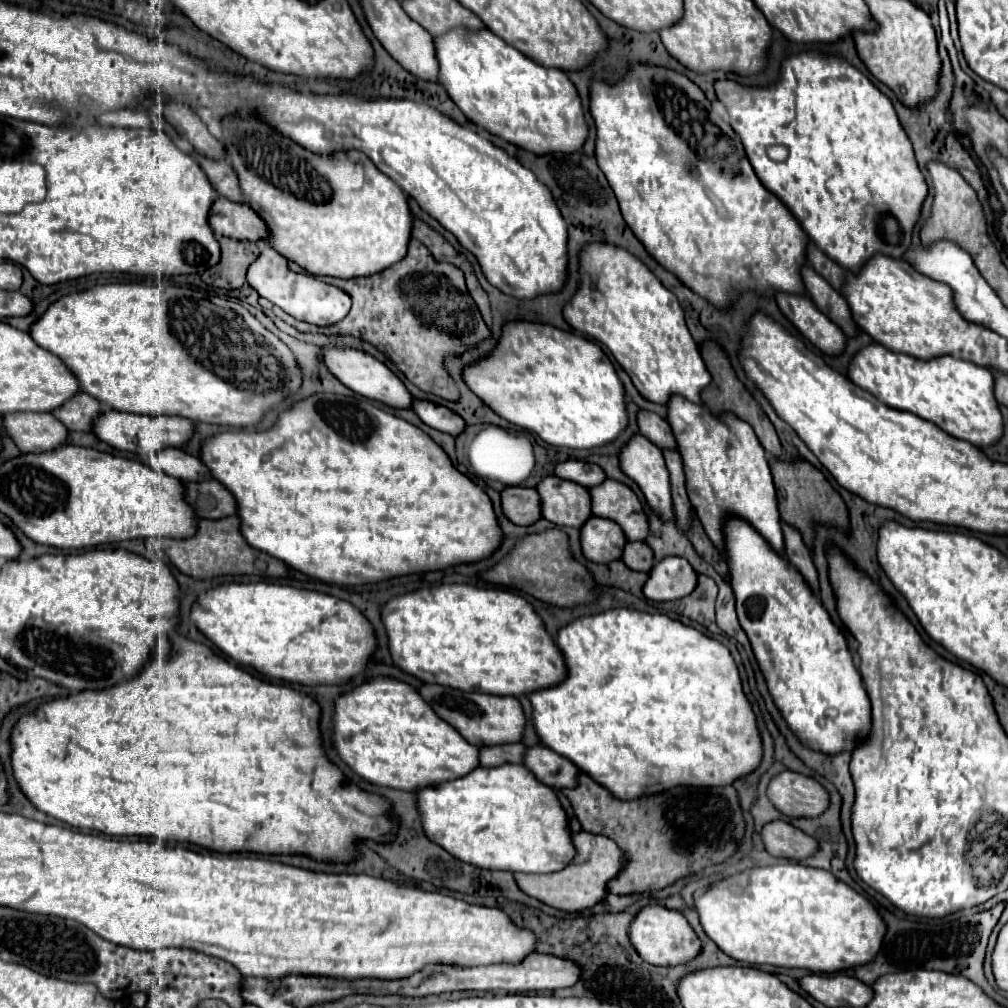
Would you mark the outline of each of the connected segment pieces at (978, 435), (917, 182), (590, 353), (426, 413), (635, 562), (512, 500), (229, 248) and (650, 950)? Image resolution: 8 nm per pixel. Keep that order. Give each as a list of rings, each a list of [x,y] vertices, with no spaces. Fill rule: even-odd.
[[[870,345],[852,359],[850,379],[880,403],[914,413],[956,439],[970,441],[976,447],[988,447],[1000,439],[1004,425],[994,397],[994,375],[970,361],[948,355],[922,361],[904,353],[894,353],[882,345]]]
[[[808,51],[808,53],[798,53],[798,55],[792,55],[784,61],[782,65],[782,79],[772,85],[770,89],[762,89],[762,87],[742,87],[734,81],[716,81],[716,95],[718,99],[724,103],[728,115],[730,115],[730,125],[732,129],[740,135],[742,143],[744,143],[744,149],[746,149],[746,155],[758,175],[758,179],[764,183],[764,187],[774,193],[790,211],[792,215],[798,219],[798,223],[802,225],[804,233],[810,237],[812,243],[816,243],[816,247],[820,251],[824,251],[828,257],[832,257],[838,265],[842,265],[842,269],[850,271],[850,273],[858,273],[862,269],[862,265],[866,265],[866,261],[874,255],[874,253],[882,253],[882,255],[888,255],[888,257],[894,257],[894,259],[902,259],[904,253],[910,249],[910,243],[912,243],[912,229],[914,225],[918,223],[920,219],[920,213],[922,213],[922,203],[928,195],[928,187],[926,187],[926,181],[924,181],[924,175],[922,171],[918,169],[918,163],[916,163],[916,157],[914,157],[914,151],[912,151],[912,143],[908,141],[908,135],[906,131],[902,129],[900,121],[898,121],[898,115],[892,107],[892,101],[880,91],[874,87],[874,83],[862,75],[856,67],[848,65],[846,61],[842,61],[840,57],[824,57],[816,51]],[[768,145],[784,145],[788,149],[788,159],[778,163],[778,161],[772,161],[766,153]]]
[[[504,323],[498,345],[480,361],[466,365],[462,369],[462,379],[496,415],[540,435],[550,445],[592,449],[618,437],[628,423],[624,407],[624,387],[604,351],[596,343],[580,335],[562,331],[546,323]]]
[[[418,399],[414,403],[416,403],[414,411],[418,413],[418,417],[432,429],[438,429],[438,431],[454,435],[454,437],[466,429],[466,421],[460,415],[456,415],[454,411],[450,411],[448,407],[442,407],[442,405],[436,405],[430,401],[418,401]]]
[[[632,541],[632,543],[626,543],[622,561],[624,561],[630,569],[634,569],[634,571],[650,573],[650,569],[654,567],[654,553],[652,553],[652,549],[650,549],[646,543],[642,543],[642,541]]]
[[[508,487],[502,491],[502,509],[516,525],[532,525],[542,519],[540,495],[530,487]]]
[[[218,237],[222,257],[212,269],[206,269],[202,281],[212,287],[238,289],[246,281],[248,265],[260,255],[260,247],[254,241],[236,241],[232,237]]]
[[[660,905],[644,907],[630,925],[630,941],[636,947],[638,955],[652,965],[686,965],[700,955],[702,943],[686,917],[680,911],[670,911]]]

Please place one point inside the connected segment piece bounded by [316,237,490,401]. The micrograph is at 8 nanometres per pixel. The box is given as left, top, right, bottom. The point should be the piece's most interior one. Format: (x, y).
(415, 311)

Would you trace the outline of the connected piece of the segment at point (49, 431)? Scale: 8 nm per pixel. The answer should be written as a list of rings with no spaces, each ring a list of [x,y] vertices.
[[[10,413],[4,425],[24,453],[46,453],[68,445],[68,429],[50,413]]]

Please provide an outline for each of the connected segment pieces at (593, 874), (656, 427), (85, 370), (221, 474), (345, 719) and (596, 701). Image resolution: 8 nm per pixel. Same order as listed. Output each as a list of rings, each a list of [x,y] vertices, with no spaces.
[[[580,831],[580,833],[574,833],[572,839],[574,839],[574,847],[578,849],[578,855],[572,861],[574,865],[570,863],[570,867],[566,867],[564,871],[550,873],[550,875],[514,873],[514,877],[526,895],[530,895],[550,907],[556,907],[556,909],[562,909],[568,913],[578,913],[578,911],[594,907],[596,903],[606,899],[608,881],[620,875],[620,871],[624,869],[626,857],[624,857],[624,851],[612,839],[608,839],[604,835]]]
[[[642,409],[642,411],[636,415],[636,421],[638,421],[640,433],[642,433],[644,437],[648,437],[654,445],[676,449],[676,441],[674,441],[674,437],[672,437],[672,429],[670,429],[670,425],[668,425],[660,415]]]
[[[112,283],[112,285],[98,285],[82,293],[66,295],[54,305],[48,307],[48,311],[34,323],[30,331],[32,339],[46,351],[58,355],[70,371],[80,381],[80,387],[84,393],[96,397],[104,407],[110,407],[114,411],[124,413],[136,413],[136,415],[178,415],[188,417],[192,421],[212,423],[212,425],[228,425],[228,427],[254,427],[258,425],[264,415],[278,403],[286,401],[292,393],[298,393],[302,387],[302,369],[296,361],[296,355],[288,349],[286,343],[282,343],[272,331],[268,331],[246,307],[232,299],[222,299],[218,295],[210,295],[198,289],[188,287],[176,287],[176,285],[138,285],[138,283]]]
[[[332,393],[312,395],[304,401],[298,401],[288,411],[284,411],[278,423],[272,427],[272,431],[266,431],[266,433],[228,431],[228,433],[220,433],[220,435],[206,439],[200,459],[208,465],[214,479],[218,479],[236,497],[238,515],[242,519],[242,535],[250,541],[250,545],[284,561],[292,569],[308,577],[320,579],[324,583],[366,585],[366,583],[378,583],[378,581],[412,575],[412,573],[442,571],[454,565],[482,561],[490,557],[502,543],[502,529],[498,525],[492,501],[484,493],[484,489],[480,489],[472,479],[460,473],[452,465],[444,449],[434,439],[430,439],[424,431],[420,431],[418,427],[414,427],[412,423],[400,417],[386,413],[384,409],[376,407],[372,401],[364,397],[344,397],[344,395],[332,395]]]
[[[376,677],[336,701],[336,749],[340,757],[368,783],[414,791],[428,783],[452,781],[480,767],[476,747],[464,741],[452,725],[440,721],[416,687]]]
[[[610,609],[610,611],[598,613],[594,617],[592,615],[580,617],[578,621],[562,627],[556,635],[556,643],[562,649],[562,653],[568,653],[566,665],[568,665],[570,675],[558,687],[542,689],[542,691],[528,695],[532,701],[532,707],[534,707],[534,727],[536,727],[540,739],[546,747],[550,747],[552,751],[574,761],[594,781],[598,781],[602,787],[606,787],[616,799],[632,801],[632,799],[640,799],[642,795],[660,793],[660,791],[666,791],[666,789],[676,787],[676,785],[684,785],[684,787],[726,787],[726,785],[732,785],[736,779],[750,775],[752,771],[756,771],[760,767],[764,749],[762,749],[762,739],[760,739],[760,731],[758,731],[758,721],[756,721],[756,715],[752,711],[748,697],[742,691],[738,667],[736,667],[730,651],[720,641],[706,637],[706,635],[698,633],[696,629],[686,627],[680,621],[674,621],[674,619],[660,615],[660,613],[650,615],[650,613],[640,613],[634,609]]]

